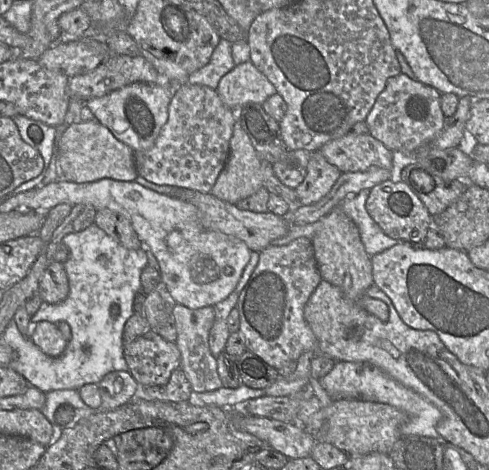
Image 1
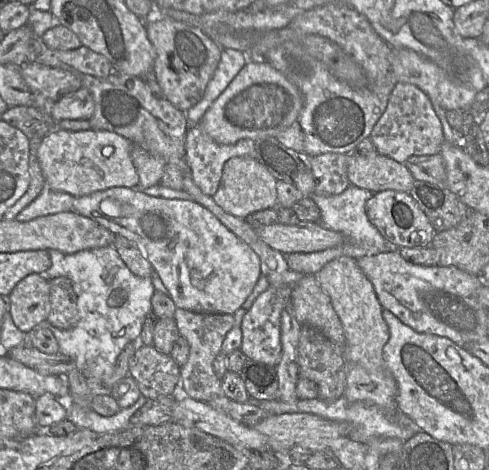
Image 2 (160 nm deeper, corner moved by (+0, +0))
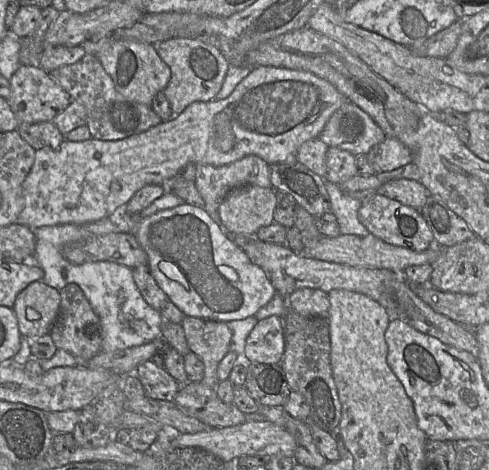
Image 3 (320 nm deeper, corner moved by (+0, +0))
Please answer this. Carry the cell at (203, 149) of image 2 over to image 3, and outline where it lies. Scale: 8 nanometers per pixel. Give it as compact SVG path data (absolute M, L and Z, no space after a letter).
M248 155L224 166L197 164L196 188L204 200L205 210L218 210L226 195L243 185L270 187L269 165L260 157Z

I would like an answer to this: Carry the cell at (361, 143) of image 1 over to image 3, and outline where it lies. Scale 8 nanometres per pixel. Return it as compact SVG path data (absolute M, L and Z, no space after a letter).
M411 179L391 180L378 189L378 194L415 208L420 212L429 196L428 190L420 181Z

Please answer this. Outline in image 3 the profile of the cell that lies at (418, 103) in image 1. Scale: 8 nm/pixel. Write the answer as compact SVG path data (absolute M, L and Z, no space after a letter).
M388 137L374 145L367 153L376 173L389 172L412 162L411 151L398 139Z

